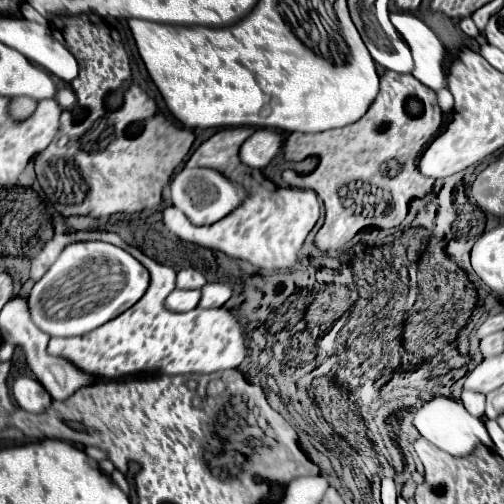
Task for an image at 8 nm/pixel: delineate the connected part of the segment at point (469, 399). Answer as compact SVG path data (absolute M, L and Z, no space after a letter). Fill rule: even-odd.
M463 391L461 401L465 405L465 409L475 415L475 417L483 417L485 415L485 395L483 393L475 393L475 391Z

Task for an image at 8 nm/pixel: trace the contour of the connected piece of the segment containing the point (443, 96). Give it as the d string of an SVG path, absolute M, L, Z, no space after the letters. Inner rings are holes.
M443 87L443 89L437 91L437 103L439 103L443 113L449 113L453 109L453 95L449 93L449 89Z

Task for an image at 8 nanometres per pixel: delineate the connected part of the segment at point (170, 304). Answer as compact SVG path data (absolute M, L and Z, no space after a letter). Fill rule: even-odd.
M195 289L195 291L171 291L169 297L165 299L165 307L173 313L183 313L183 311L191 311L197 307L199 303L199 297L201 297L201 291Z

